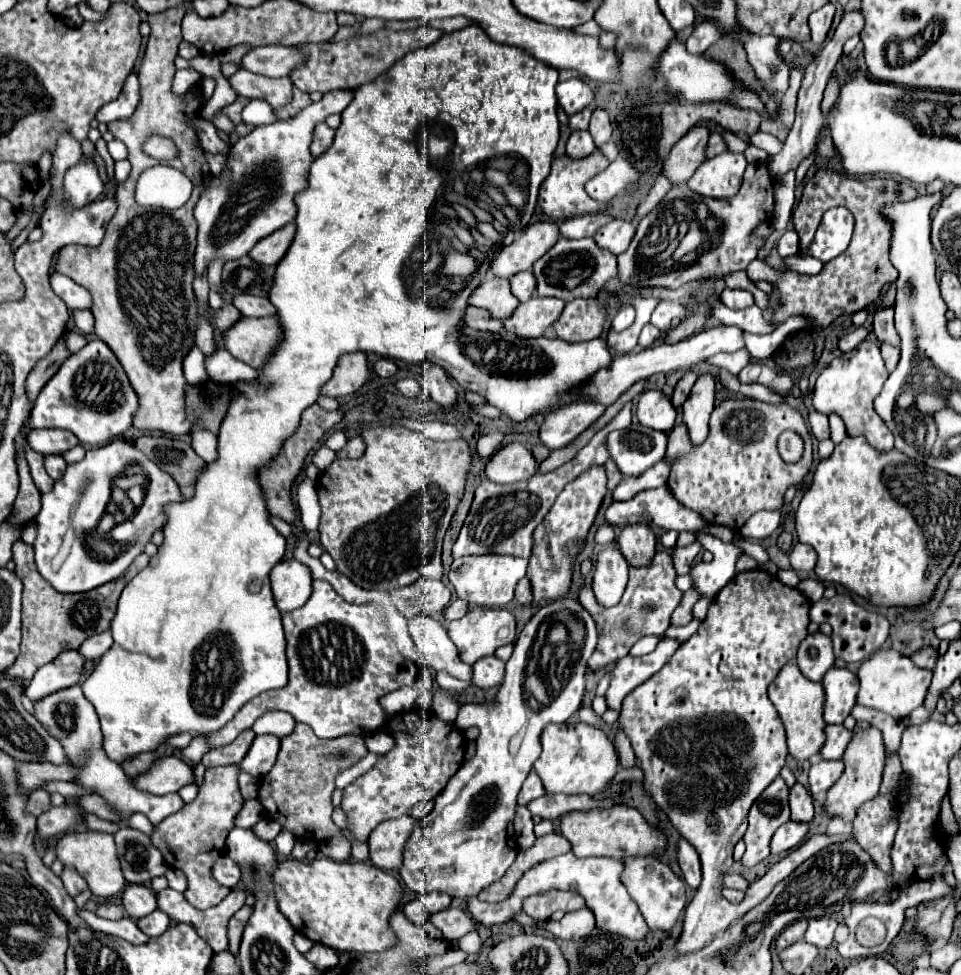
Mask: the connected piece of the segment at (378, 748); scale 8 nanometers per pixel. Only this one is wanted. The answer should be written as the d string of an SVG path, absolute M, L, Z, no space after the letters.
M382 730L364 736L364 742L366 742L368 752L374 752L374 754L384 754L388 752L388 748L392 748L392 738Z

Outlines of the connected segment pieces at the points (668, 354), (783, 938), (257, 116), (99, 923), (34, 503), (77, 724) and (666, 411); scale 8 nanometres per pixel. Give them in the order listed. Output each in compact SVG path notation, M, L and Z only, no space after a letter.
M716 326L710 330L702 330L702 332L690 336L682 342L676 342L676 344L660 344L657 340L651 345L651 348L640 350L638 354L632 352L632 354L624 354L624 356L614 356L612 372L600 372L600 376L596 376L596 384L592 384L592 392L596 392L596 396L600 396L600 400L596 400L596 402L610 406L622 392L626 392L632 384L636 384L642 378L648 378L648 376L660 374L660 372L668 374L674 370L686 372L718 352L736 352L740 348L744 348L744 336L742 336L742 330L736 326Z
M798 920L798 922L790 924L790 926L776 938L776 950L780 952L780 950L784 950L786 946L802 940L806 928L808 928L808 920Z
M252 100L246 108L244 114L244 124L252 124L252 126L260 126L260 124L270 124L276 122L274 118L274 110L266 100Z
M78 910L78 916L96 932L104 932L116 938L122 938L130 944L146 944L150 938L136 926L136 922L132 918L120 918L120 920L104 920L98 918L94 912L88 910Z
M22 436L16 438L18 444L18 474L20 474L20 492L18 498L14 502L14 512L10 514L8 522L14 524L28 524L30 520L34 520L36 512L40 510L40 492L32 482L30 470L28 470L28 462L24 458L24 446L22 446Z
M80 684L62 688L58 692L52 692L46 698L34 702L34 718L62 744L66 756L72 758L72 762L80 768L76 782L80 782L86 788L94 788L96 794L104 796L120 812L120 822L126 822L134 812L138 812L138 808L162 808L162 802L176 802L176 808L184 806L184 802L178 794L154 796L154 794L136 790L130 784L124 770L116 762L108 760L108 756L104 756L104 750L100 750L102 734L100 734L98 714L94 710L94 706L82 694Z
M646 390L640 394L636 416L642 426L668 432L676 422L676 410L662 390Z

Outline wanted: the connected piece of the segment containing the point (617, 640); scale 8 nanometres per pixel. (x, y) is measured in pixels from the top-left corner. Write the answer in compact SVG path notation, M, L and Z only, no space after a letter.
M656 552L656 556L652 558L652 562L648 566L630 568L630 580L628 580L626 592L624 592L622 600L612 608L604 608L596 602L590 580L586 580L582 584L582 588L578 592L578 600L594 616L594 622L600 632L596 652L588 660L590 670L602 670L602 668L618 662L620 658L624 658L630 652L630 648L642 636L658 636L658 638L664 636L664 632L670 626L670 614L682 600L682 592L674 586L674 578L676 578L676 570L674 570L672 556L668 552Z

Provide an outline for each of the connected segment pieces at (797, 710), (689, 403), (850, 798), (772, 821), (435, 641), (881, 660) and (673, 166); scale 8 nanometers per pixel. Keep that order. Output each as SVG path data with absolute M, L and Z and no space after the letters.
M790 662L780 670L776 680L770 684L768 696L784 722L788 736L788 754L796 760L810 760L814 754L818 754L826 740L824 734L826 722L822 718L822 704L824 704L822 684L812 684L810 680L804 680L804 676L800 676L800 670L796 668L796 662Z
M702 374L682 406L684 424L694 446L702 444L708 438L708 420L714 408L714 386L716 386L714 374Z
M866 728L866 730L858 730L852 738L852 744L848 744L846 752L844 752L844 776L828 790L826 794L826 802L824 802L824 810L828 812L830 818L838 816L844 822L852 822L858 808L872 800L878 794L880 788L880 780L882 780L882 770L884 770L884 742L882 742L882 732L878 728Z
M778 776L750 808L746 830L746 854L742 856L742 864L746 868L758 866L770 856L770 838L788 820L788 786Z
M420 614L410 622L410 636L416 644L416 650L422 654L424 664L428 664L432 670L444 670L458 680L470 682L472 666L458 658L446 626L428 614Z
M882 648L862 662L858 670L858 678L860 678L858 704L886 712L896 720L904 720L914 708L918 708L924 702L932 680L932 672L918 668L916 664L912 664L910 658L902 656L892 648Z
M694 126L670 150L668 158L662 164L662 174L672 182L672 186L686 184L688 178L696 172L696 168L706 160L704 144L708 142L708 136L710 132L706 128Z

